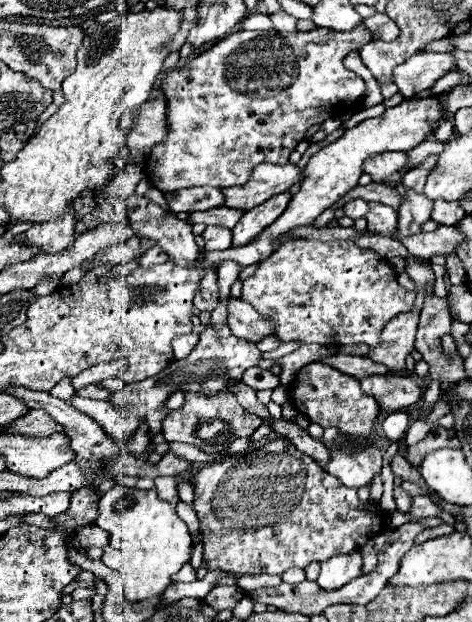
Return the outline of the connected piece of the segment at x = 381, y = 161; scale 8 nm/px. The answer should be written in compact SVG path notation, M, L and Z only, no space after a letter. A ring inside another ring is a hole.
M384 152L364 160L364 172L370 174L374 182L380 182L380 180L384 182L390 174L400 170L404 164L406 164L404 152Z

